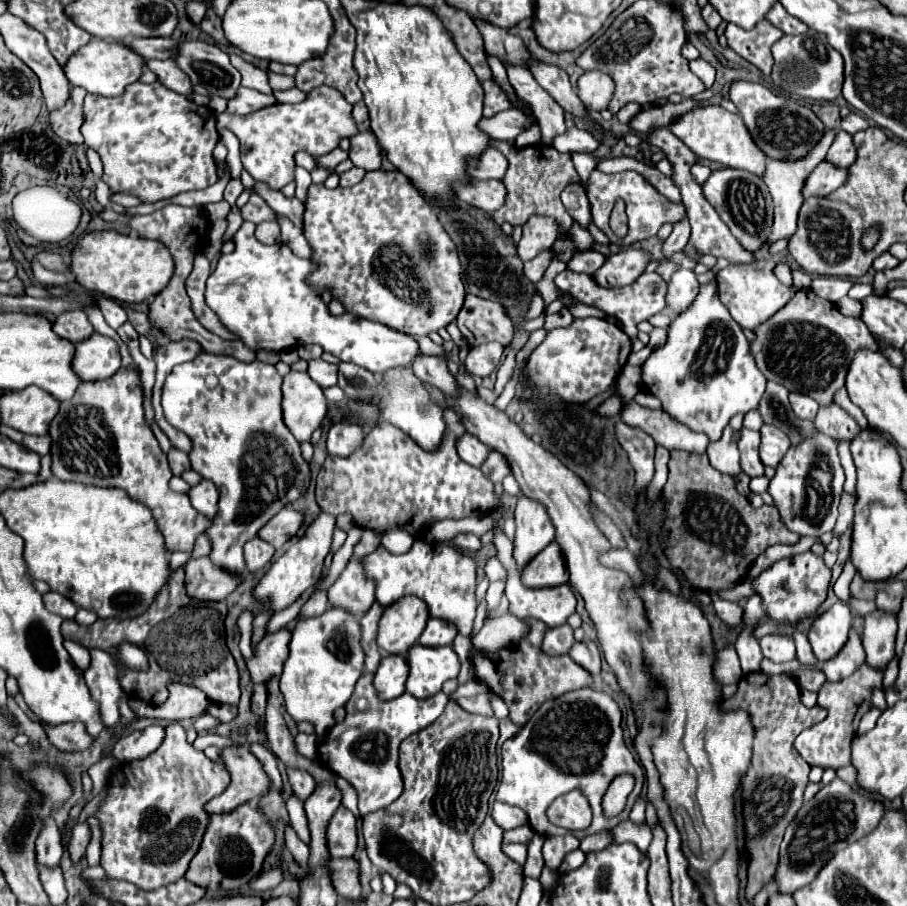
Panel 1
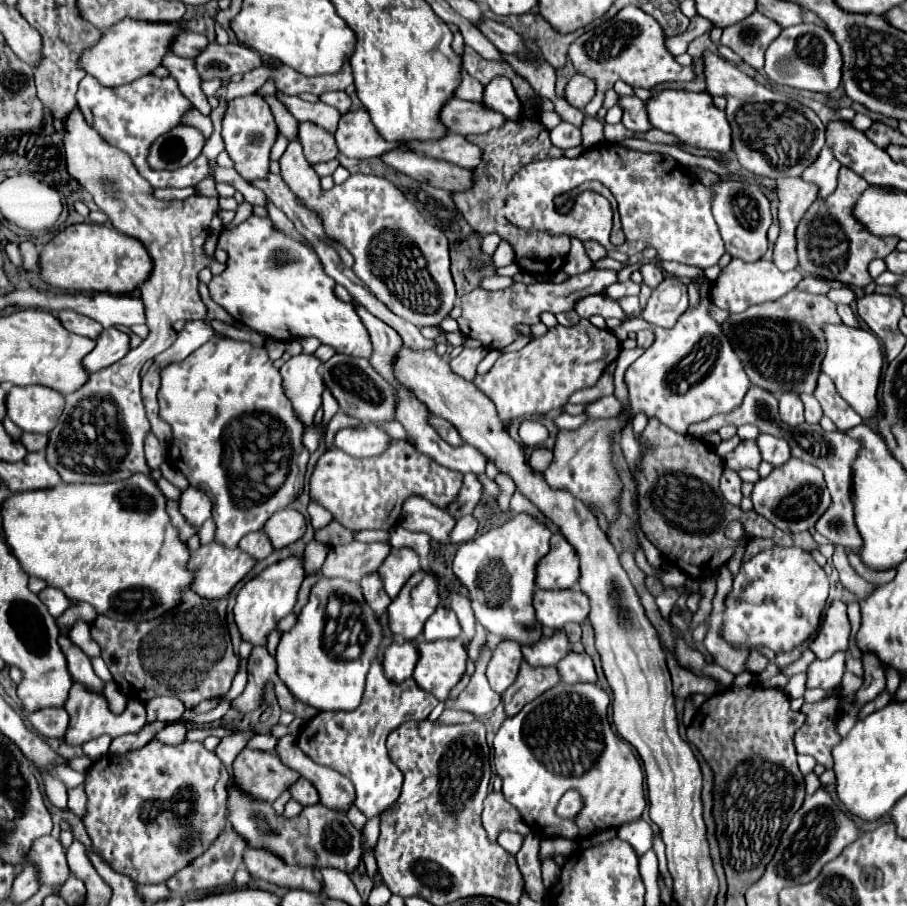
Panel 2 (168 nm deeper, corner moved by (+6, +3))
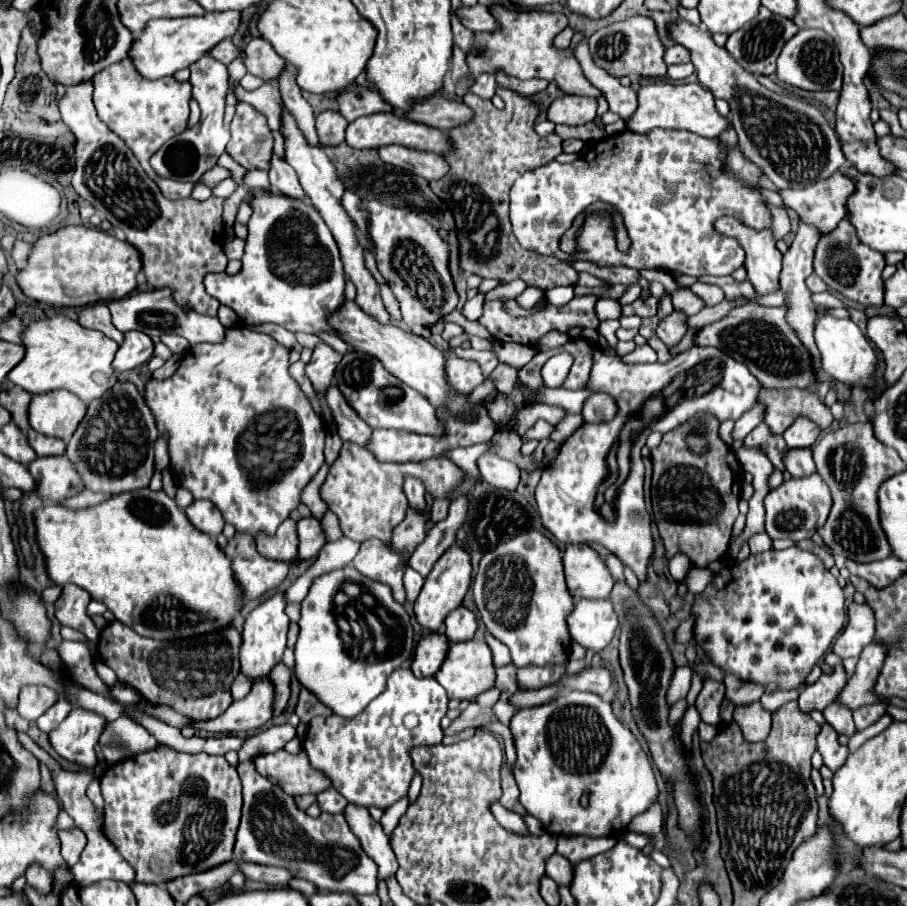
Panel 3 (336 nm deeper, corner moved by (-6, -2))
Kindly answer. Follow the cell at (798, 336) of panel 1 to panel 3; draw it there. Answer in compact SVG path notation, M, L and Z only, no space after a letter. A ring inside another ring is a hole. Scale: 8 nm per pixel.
M702 276L700 282L716 284L724 290L726 300L746 300L746 304L732 308L722 320L702 326L696 336L696 346L716 346L724 354L732 356L734 360L740 360L746 364L746 368L758 378L760 384L766 388L808 388L814 382L812 366L808 350L804 350L802 342L796 338L794 330L784 320L784 308L770 308L756 304L756 292L748 280L736 282L732 276Z

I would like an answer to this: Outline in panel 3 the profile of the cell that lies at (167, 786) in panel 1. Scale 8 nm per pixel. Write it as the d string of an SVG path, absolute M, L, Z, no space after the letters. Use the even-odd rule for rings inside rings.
M158 744L154 750L130 756L102 774L104 834L136 870L136 882L166 884L176 876L204 872L232 860L236 830L240 824L242 786L234 766L224 756L186 754Z

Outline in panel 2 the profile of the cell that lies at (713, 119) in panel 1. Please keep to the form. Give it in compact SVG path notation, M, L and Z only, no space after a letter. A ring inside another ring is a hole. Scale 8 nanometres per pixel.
M664 89L656 93L648 103L648 117L650 123L674 137L678 137L684 145L694 149L706 149L706 151L718 151L718 153L732 153L732 129L730 123L714 103L708 93L690 93L690 91L676 91L676 89Z

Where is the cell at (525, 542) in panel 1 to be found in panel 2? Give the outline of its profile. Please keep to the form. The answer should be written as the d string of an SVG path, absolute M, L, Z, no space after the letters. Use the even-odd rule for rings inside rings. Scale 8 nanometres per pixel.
M518 513L500 529L492 529L460 545L454 557L454 575L470 591L472 611L488 631L504 639L514 639L520 645L532 645L540 639L542 625L534 617L532 595L536 563L548 553L550 537L552 531L536 517Z

